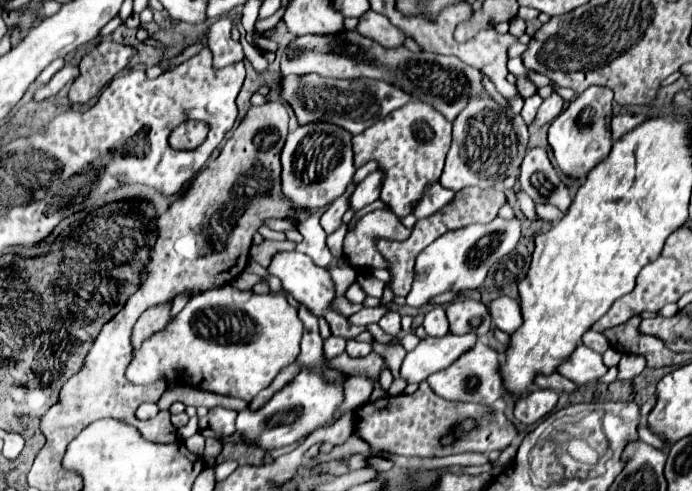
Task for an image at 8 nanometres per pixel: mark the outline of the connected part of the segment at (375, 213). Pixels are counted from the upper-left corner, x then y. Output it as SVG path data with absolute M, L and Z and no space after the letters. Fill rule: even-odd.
M372 210L356 220L354 228L346 232L344 238L344 258L358 272L368 272L376 268L386 268L388 262L378 254L376 240L406 240L410 230L400 222L400 218L388 210Z

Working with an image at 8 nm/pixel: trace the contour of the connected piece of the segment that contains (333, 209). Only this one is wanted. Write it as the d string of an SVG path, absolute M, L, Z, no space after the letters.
M352 182L352 184L348 184L346 192L344 192L340 198L336 198L336 200L330 204L328 212L322 216L320 224L322 224L322 228L324 228L324 232L326 232L326 234L332 234L332 232L342 224L342 216L344 216L344 212L350 208L350 202L348 202L348 200L350 200L350 196L352 196L354 188L356 188L356 184L354 184L354 182Z

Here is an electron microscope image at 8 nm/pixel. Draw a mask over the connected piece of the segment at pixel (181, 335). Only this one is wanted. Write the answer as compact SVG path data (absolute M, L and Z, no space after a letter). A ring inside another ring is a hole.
M230 284L222 286L222 288L216 288L216 290L208 290L208 292L202 292L202 294L196 294L188 300L188 304L184 306L184 310L176 316L176 320L172 324L168 324L162 332L156 332L152 334L148 340L144 340L142 348L136 352L132 364L128 366L128 380L132 384L154 384L158 378L164 378L168 384L176 382L176 380L182 380L184 384L190 384L194 388L202 388L202 390L218 393L224 396L231 396L236 398L242 398L242 400L252 400L258 392L268 388L268 384L274 380L274 376L288 364L292 364L296 358L298 358L298 352L300 352L300 338L302 338L302 322L298 318L298 310L292 308L288 302L286 302L286 296L284 292L282 294L254 294L252 290L238 290Z

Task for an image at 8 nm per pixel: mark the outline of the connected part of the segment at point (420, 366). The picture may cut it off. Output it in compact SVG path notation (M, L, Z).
M446 334L442 338L422 338L420 344L410 350L402 362L402 376L408 382L422 382L430 374L448 368L462 354L472 350L476 344L476 334Z

